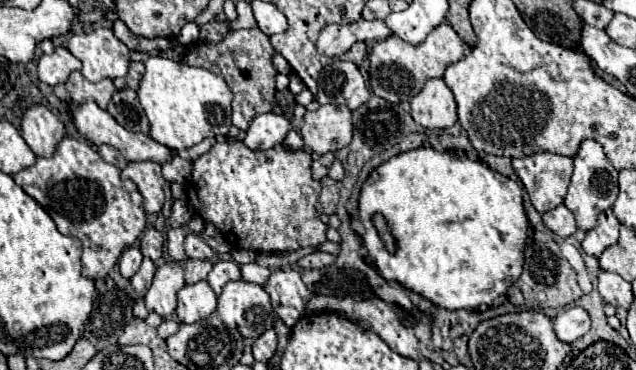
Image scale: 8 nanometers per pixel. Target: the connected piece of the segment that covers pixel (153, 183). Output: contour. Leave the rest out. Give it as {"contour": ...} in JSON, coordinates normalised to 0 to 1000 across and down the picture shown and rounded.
{"contour":[[[242,435],[204,441],[192,462],[192,484],[208,484],[226,532],[226,570],[230,576],[252,576],[258,554],[258,511],[255,511],[255,473],[252,446]]]}

